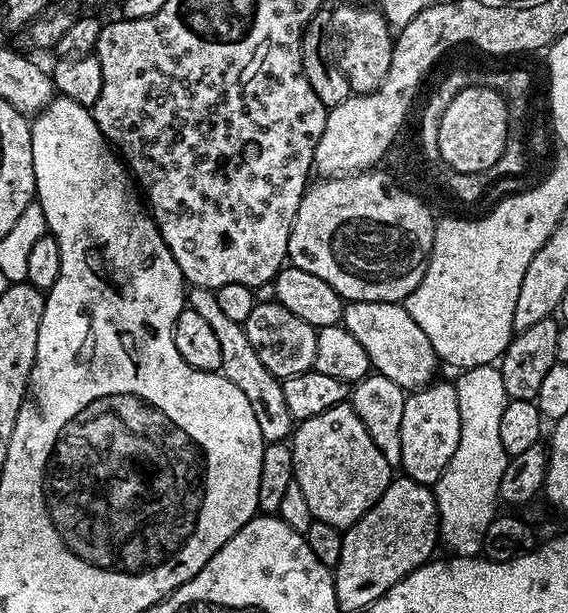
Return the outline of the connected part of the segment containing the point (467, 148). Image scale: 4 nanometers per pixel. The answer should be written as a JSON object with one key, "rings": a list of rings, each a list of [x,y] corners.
{"rings":[[[466,86],[457,96],[451,98],[445,116],[441,116],[439,143],[441,159],[452,170],[461,173],[479,173],[497,163],[506,146],[507,100],[502,94],[489,87]]]}

